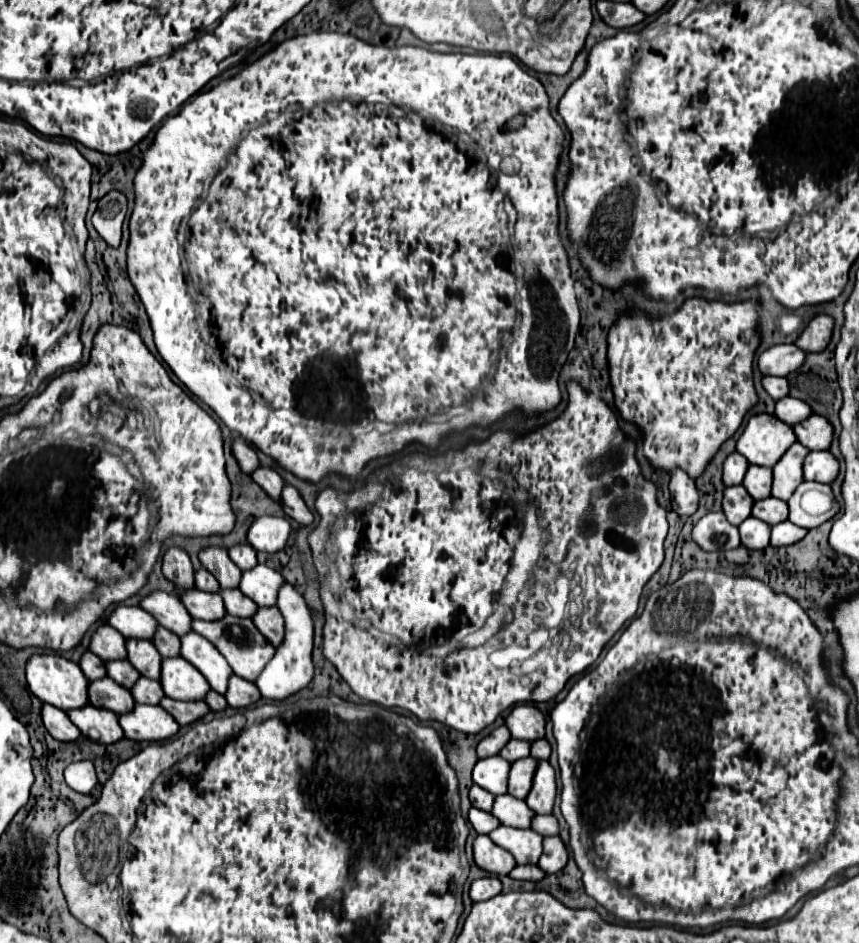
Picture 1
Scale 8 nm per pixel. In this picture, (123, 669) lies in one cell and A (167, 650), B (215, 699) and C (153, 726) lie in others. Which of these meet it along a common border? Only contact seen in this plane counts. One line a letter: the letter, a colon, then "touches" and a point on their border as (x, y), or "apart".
A: apart
B: apart
C: apart

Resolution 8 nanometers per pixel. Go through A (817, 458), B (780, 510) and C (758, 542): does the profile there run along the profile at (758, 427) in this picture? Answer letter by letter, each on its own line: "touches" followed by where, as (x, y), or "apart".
A: apart
B: apart
C: apart

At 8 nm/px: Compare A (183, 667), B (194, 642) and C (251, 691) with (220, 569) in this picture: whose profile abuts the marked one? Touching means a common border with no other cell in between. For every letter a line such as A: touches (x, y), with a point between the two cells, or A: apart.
A: apart
B: apart
C: apart

